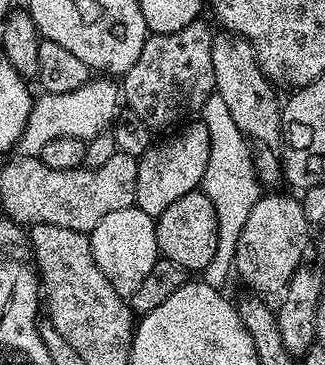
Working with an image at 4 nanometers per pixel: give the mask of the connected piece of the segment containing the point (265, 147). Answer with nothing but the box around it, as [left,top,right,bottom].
[212,30,284,184]

